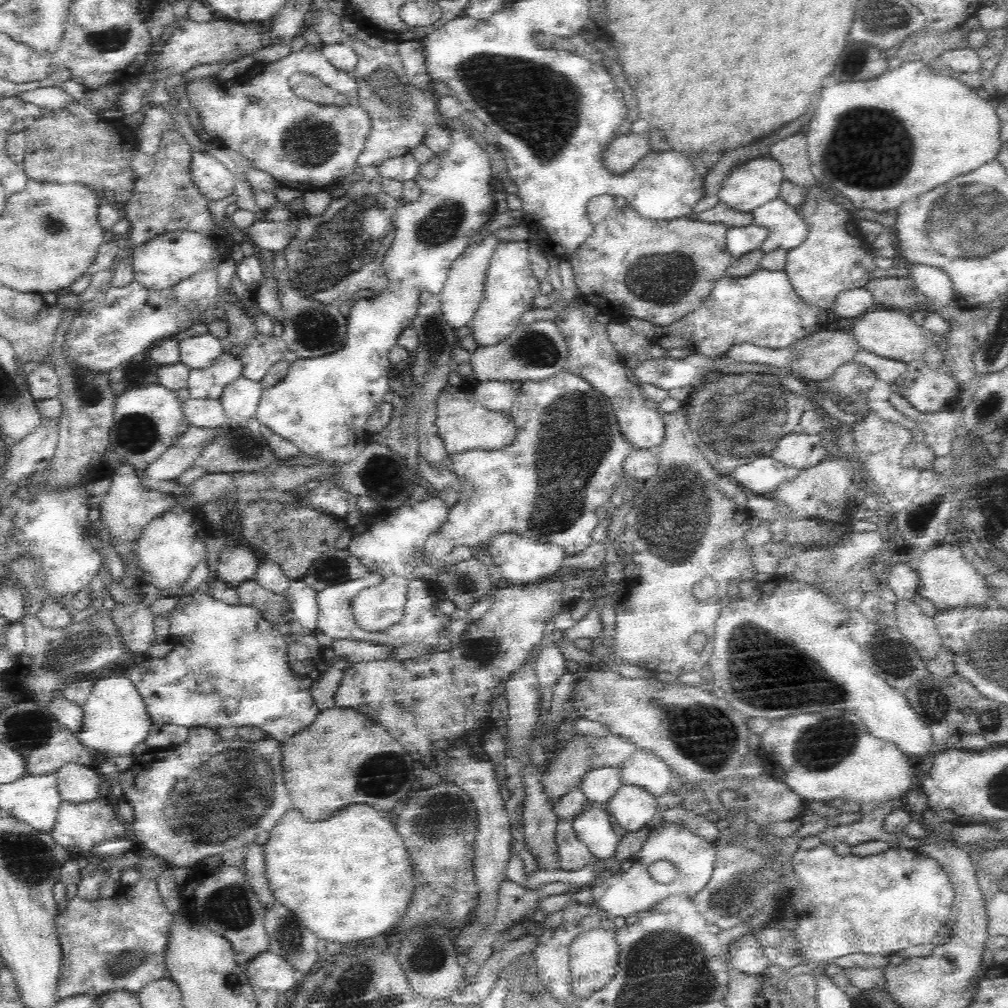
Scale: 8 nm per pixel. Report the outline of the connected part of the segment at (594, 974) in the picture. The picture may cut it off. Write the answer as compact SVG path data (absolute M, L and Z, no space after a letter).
M599 926L574 938L569 948L569 981L571 994L577 1000L586 1000L614 978L619 968L619 945L616 936L615 930L604 930Z

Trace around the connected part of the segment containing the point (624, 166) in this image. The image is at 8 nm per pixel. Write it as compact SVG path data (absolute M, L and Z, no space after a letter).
M630 131L614 138L606 148L603 159L608 170L626 172L651 151L649 133L637 134Z

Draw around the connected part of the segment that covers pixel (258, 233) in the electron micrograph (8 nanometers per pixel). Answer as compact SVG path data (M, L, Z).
M260 217L244 232L246 232L247 240L255 246L258 252L267 250L276 253L290 244L294 238L295 226L296 221L274 222Z

